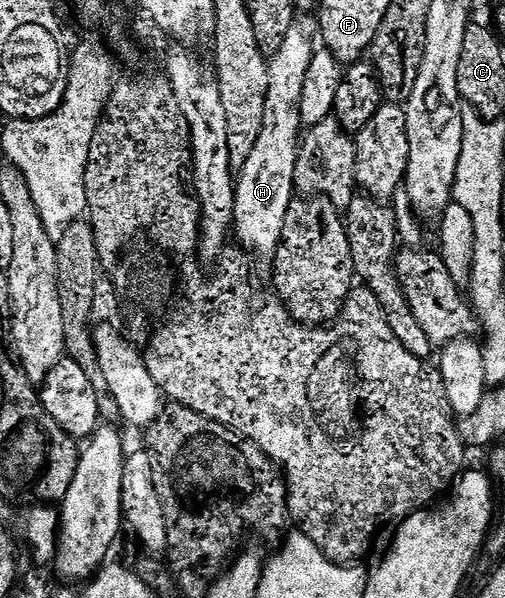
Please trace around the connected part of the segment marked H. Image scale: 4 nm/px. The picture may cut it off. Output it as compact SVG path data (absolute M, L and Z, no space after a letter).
M309 18L294 19L291 30L287 30L287 38L283 38L283 46L269 60L269 89L267 110L263 110L263 131L259 133L259 142L255 142L255 150L251 150L251 158L247 158L247 166L239 169L235 180L235 236L241 239L238 240L240 247L267 258L272 257L281 244L284 219L295 197L295 162L303 136L303 80L307 78L307 66L311 66L315 41L319 36L318 25L311 21Z

